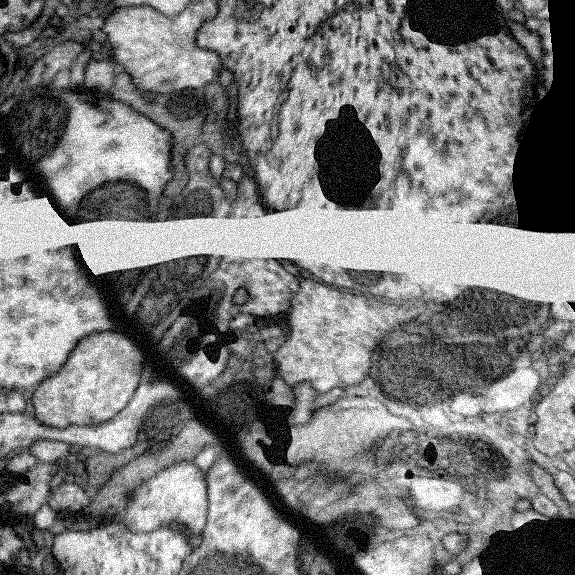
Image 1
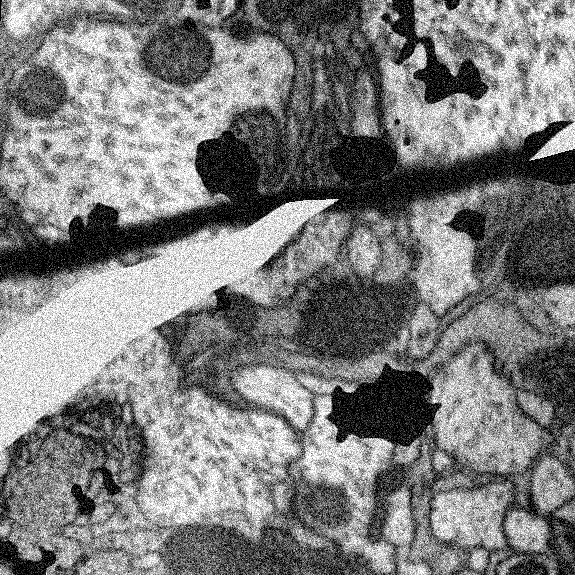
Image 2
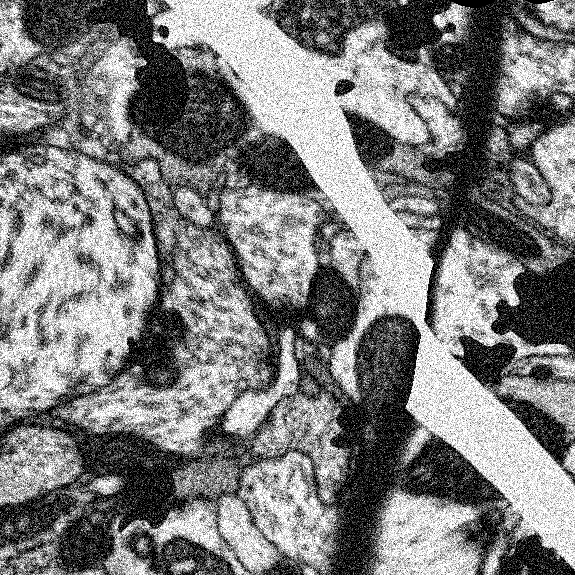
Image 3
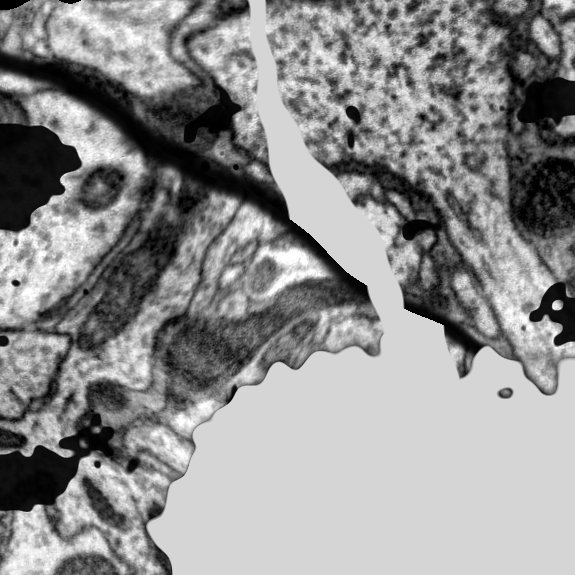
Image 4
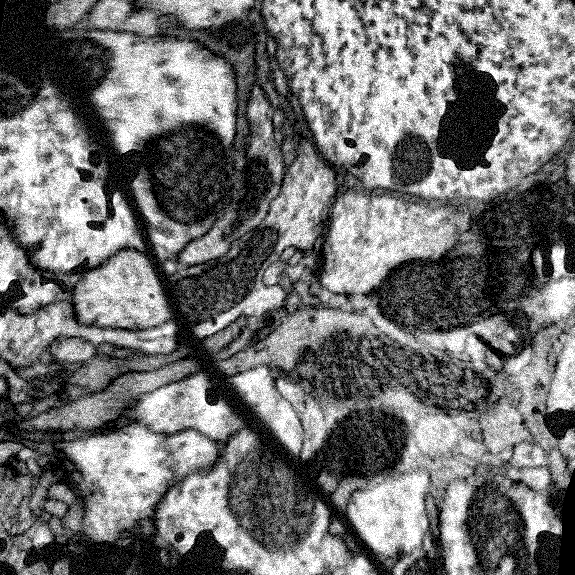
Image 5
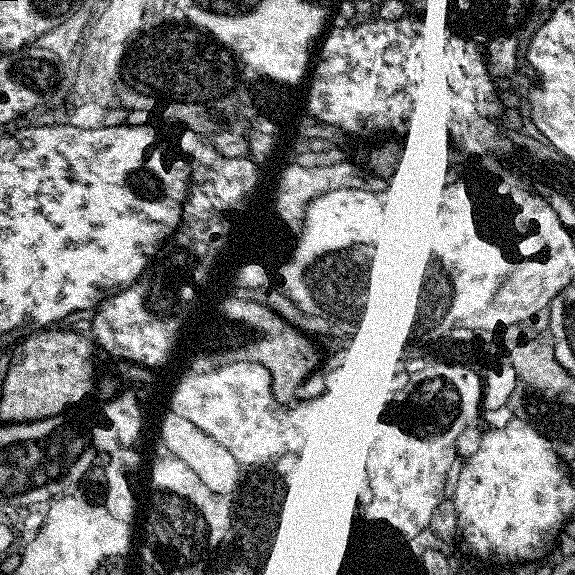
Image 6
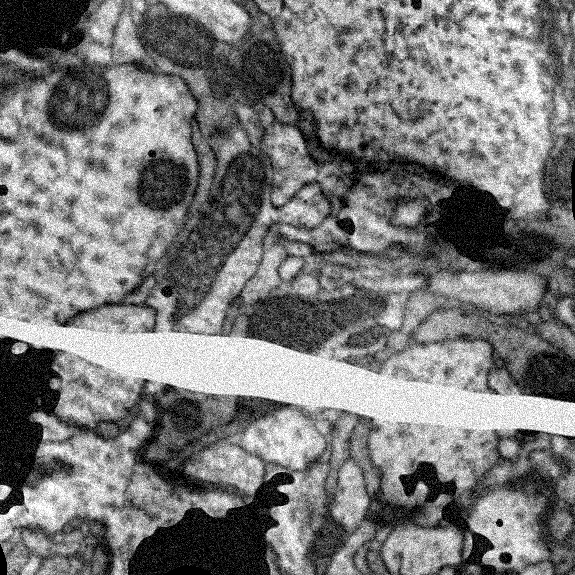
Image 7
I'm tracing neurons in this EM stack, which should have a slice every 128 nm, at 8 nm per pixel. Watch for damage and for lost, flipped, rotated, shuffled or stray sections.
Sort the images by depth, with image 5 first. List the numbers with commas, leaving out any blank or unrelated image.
5, 1, 2, 7, 4, 6, 3

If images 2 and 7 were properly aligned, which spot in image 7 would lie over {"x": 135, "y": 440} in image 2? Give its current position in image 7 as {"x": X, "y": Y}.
{"x": 92, "y": 540}

